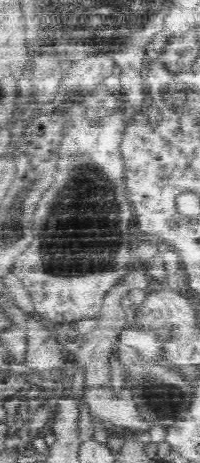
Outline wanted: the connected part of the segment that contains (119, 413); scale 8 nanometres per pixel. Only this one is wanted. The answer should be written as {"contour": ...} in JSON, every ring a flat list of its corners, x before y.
{"contour":[[118,385,107,388,86,389,90,413,109,421,114,427,127,427,133,431,149,431,155,426,139,411,139,405,130,394,120,392]]}

